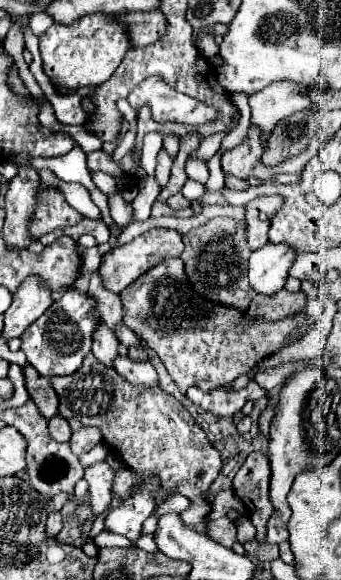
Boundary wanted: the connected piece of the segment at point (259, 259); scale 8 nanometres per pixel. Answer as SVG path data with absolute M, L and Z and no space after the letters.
M272 242L254 250L250 254L250 266L248 266L250 288L256 294L264 294L264 296L282 290L294 258L296 256L294 250L290 252L290 246L278 246Z

